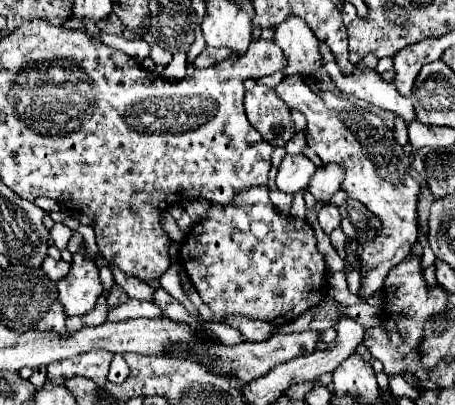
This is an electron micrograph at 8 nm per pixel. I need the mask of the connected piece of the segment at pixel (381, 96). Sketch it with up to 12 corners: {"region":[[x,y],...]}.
{"region":[[319,42],[323,68],[341,92],[415,120],[411,100],[397,94],[393,80],[355,66],[341,74],[329,46]]}

